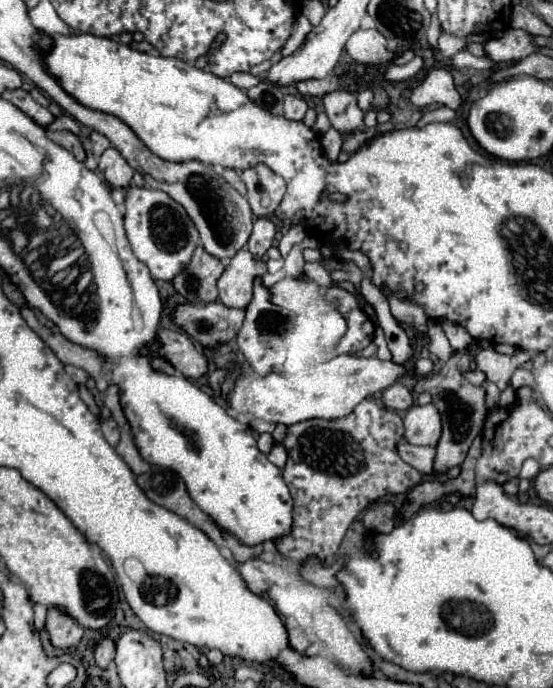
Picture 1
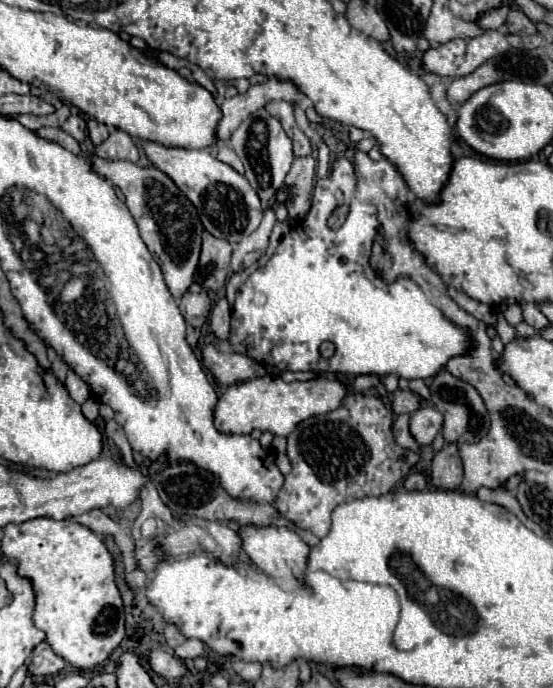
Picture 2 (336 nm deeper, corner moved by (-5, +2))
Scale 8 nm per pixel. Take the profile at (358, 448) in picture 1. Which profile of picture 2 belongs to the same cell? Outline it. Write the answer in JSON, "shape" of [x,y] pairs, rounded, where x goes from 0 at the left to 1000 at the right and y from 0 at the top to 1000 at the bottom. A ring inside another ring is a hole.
{"shape":[[[640,570],[604,599],[564,605],[521,634],[528,686],[503,718],[503,744],[539,767],[586,782],[597,773],[597,744],[622,730],[705,715],[756,672],[756,660],[723,651],[709,631],[712,602],[680,570]]]}

